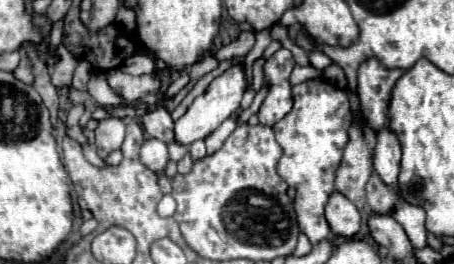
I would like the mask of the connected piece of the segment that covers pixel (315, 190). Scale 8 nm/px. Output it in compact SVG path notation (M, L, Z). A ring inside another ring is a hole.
M323 77L299 83L293 87L293 109L273 125L277 143L283 147L283 157L279 161L279 175L291 175L289 185L297 187L295 213L301 233L305 233L311 245L323 241L331 235L329 223L325 221L323 207L329 195L335 191L335 171L341 163L343 147L347 145L347 129L351 125L349 97L343 89L335 87Z

